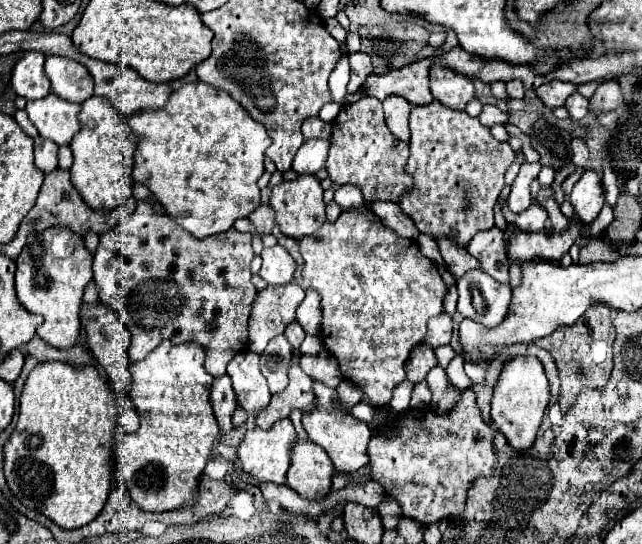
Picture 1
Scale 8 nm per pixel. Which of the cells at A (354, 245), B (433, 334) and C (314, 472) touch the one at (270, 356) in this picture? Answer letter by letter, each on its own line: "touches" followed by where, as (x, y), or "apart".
A: apart
B: apart
C: apart

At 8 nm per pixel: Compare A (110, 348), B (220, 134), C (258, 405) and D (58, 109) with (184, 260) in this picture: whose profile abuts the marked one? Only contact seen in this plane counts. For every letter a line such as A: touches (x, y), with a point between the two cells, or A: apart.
A: touches (123, 326)
B: touches (189, 231)
C: touches (232, 358)
D: apart

